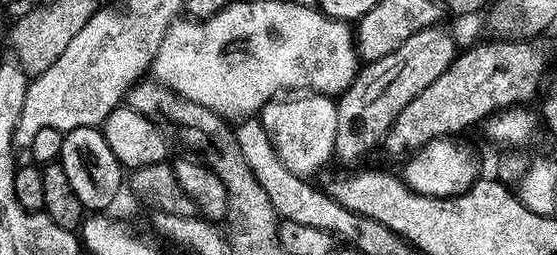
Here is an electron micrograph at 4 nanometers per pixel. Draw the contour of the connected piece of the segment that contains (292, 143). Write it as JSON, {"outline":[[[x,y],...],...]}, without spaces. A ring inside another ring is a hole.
{"outline":[[[304,93],[299,97],[292,97],[289,103],[280,103],[284,101],[273,101],[267,103],[263,111],[259,112],[258,118],[260,124],[266,129],[266,133],[272,139],[274,149],[278,153],[278,157],[282,161],[282,165],[286,165],[286,169],[290,173],[301,177],[309,177],[320,170],[330,159],[333,158],[335,151],[334,138],[337,132],[337,102],[325,95],[315,93]]]}

